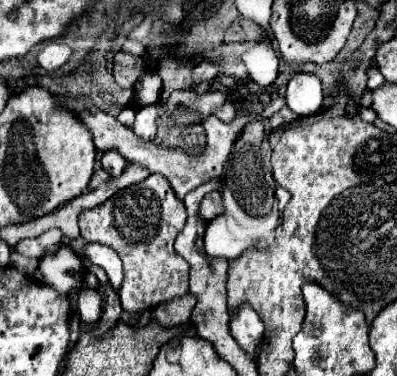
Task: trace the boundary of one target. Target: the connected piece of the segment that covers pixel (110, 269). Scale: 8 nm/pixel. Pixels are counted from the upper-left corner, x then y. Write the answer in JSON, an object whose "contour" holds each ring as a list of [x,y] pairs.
{"contour":[[[91,242],[91,244],[83,246],[83,256],[87,256],[91,260],[91,264],[101,266],[107,272],[111,286],[119,292],[121,282],[123,282],[123,266],[121,266],[121,258],[117,256],[117,252],[109,246]]]}

